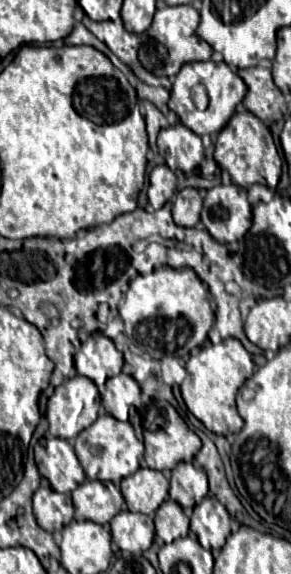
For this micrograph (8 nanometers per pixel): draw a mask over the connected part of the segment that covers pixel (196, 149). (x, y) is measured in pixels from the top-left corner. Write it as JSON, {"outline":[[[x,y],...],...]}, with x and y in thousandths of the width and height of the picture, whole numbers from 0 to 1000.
{"outline":[[[629,216],[560,223],[540,240],[540,258],[588,296],[649,303],[698,282],[691,240]]]}

